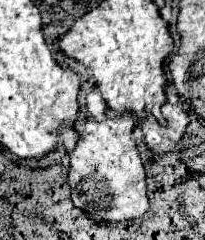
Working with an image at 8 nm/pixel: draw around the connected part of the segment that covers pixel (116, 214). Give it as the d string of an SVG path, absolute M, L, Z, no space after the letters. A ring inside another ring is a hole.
M111 109L105 111L105 119L95 123L95 129L83 133L69 155L71 169L67 175L69 187L89 189L89 215L95 221L125 221L141 217L149 209L145 171L141 157L137 153L131 131L135 127L135 117L131 113L119 115Z

